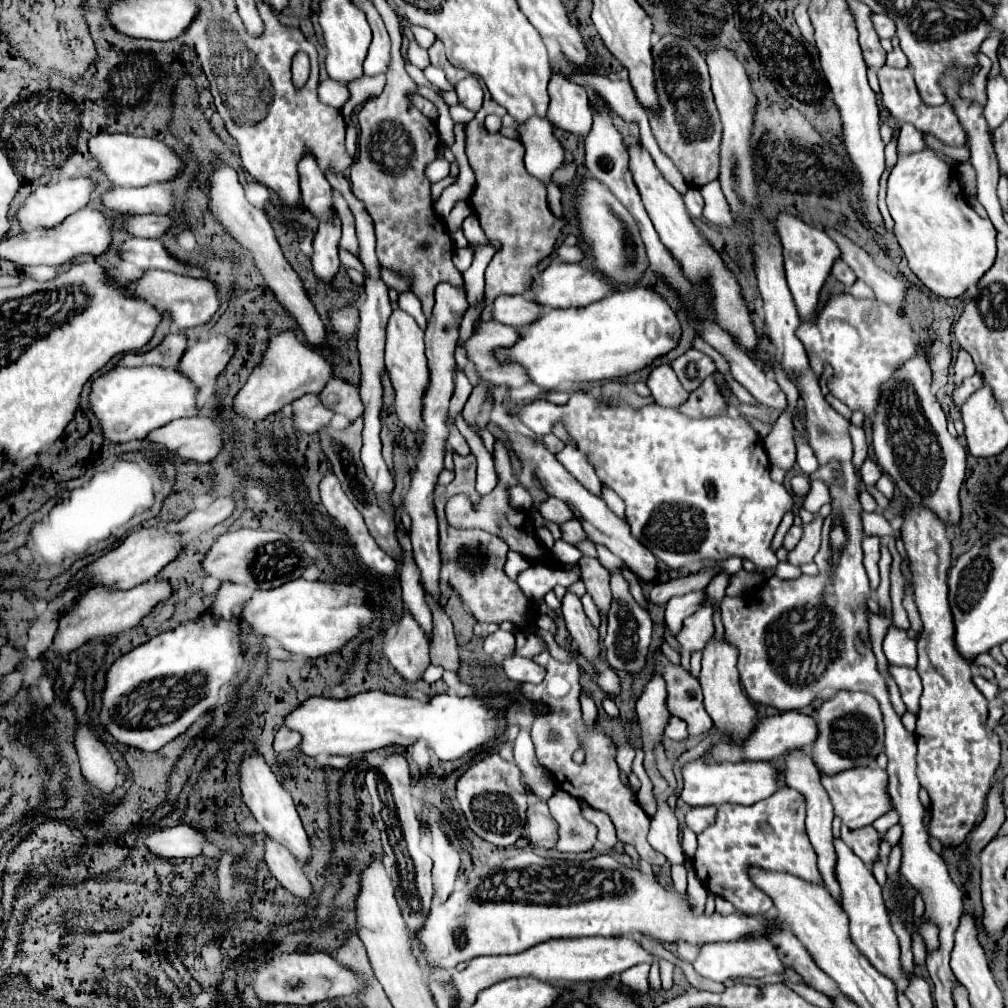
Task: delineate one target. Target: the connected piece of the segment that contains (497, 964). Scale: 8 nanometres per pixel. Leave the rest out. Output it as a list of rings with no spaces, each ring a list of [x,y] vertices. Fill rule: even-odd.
[[[577,937],[577,939],[549,939],[543,941],[531,949],[525,949],[523,953],[515,953],[515,955],[497,955],[497,957],[475,957],[469,961],[469,965],[463,971],[457,971],[451,975],[451,983],[457,991],[457,999],[471,1005],[477,997],[479,991],[511,979],[511,977],[537,977],[539,981],[549,981],[549,983],[559,983],[559,981],[605,981],[613,975],[623,973],[625,969],[639,965],[639,963],[653,963],[653,955],[641,947],[641,943],[637,943],[631,937]]]

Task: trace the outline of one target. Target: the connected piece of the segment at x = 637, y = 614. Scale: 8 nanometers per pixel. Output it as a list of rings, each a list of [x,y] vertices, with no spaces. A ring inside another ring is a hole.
[[[621,567],[611,571],[611,593],[613,593],[613,601],[611,601],[611,609],[609,609],[609,615],[607,615],[607,635],[605,635],[607,663],[613,669],[623,669],[623,671],[629,671],[629,673],[641,671],[645,667],[645,657],[647,657],[649,645],[651,645],[649,613],[629,593],[629,583],[623,577]]]

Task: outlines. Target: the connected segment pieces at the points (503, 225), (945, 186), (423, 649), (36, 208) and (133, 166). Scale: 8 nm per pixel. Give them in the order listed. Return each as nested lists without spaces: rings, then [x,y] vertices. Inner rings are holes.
[[[485,93],[483,109],[479,109],[473,121],[465,125],[465,153],[477,177],[475,189],[469,199],[485,235],[489,239],[499,239],[503,245],[485,271],[487,307],[483,311],[483,321],[491,319],[491,301],[497,295],[527,291],[527,285],[531,283],[529,269],[535,267],[543,257],[551,255],[557,235],[566,225],[563,217],[555,216],[550,210],[546,186],[525,170],[523,145],[503,135],[491,135],[485,129],[483,121],[489,113],[503,117],[507,111],[501,105],[497,105],[489,93]],[[553,237],[555,241],[551,241]]]
[[[925,149],[907,157],[899,157],[891,171],[887,185],[887,207],[895,221],[895,237],[909,261],[911,271],[921,279],[921,283],[939,297],[959,297],[971,285],[975,285],[983,273],[995,261],[995,227],[989,219],[981,219],[969,203],[959,203],[963,199],[963,189],[959,185],[957,173],[943,161],[939,161],[933,151]]]
[[[409,611],[401,615],[397,633],[385,643],[383,653],[409,683],[419,681],[423,669],[429,665],[429,637]]]
[[[77,177],[51,187],[37,187],[17,209],[15,217],[23,229],[53,227],[87,205],[93,183],[93,179]]]
[[[123,133],[93,135],[89,139],[89,155],[99,163],[99,169],[107,175],[107,179],[113,185],[123,185],[123,187],[143,187],[147,183],[169,181],[183,167],[183,163],[165,143],[145,137],[123,135]]]

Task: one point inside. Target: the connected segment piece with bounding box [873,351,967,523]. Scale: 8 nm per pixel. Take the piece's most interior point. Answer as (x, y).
(912, 444)

